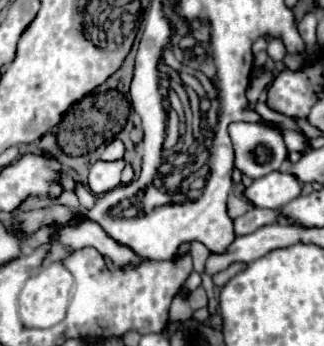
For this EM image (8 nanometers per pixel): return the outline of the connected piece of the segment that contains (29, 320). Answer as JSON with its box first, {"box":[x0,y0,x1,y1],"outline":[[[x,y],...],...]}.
{"box":[19,263,73,329],"outline":[[[53,263],[31,277],[19,295],[23,325],[37,329],[57,325],[65,317],[71,285],[73,275],[61,263]]]}

